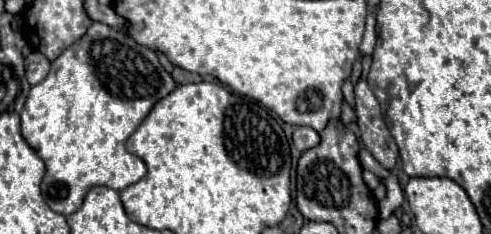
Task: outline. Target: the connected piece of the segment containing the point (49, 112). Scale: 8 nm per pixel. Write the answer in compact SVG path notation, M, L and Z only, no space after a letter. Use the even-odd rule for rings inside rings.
M92 23L90 29L74 45L62 51L52 63L44 81L30 89L30 95L22 109L22 137L46 163L46 175L42 179L42 197L52 211L70 215L82 207L84 195L90 187L104 185L116 191L140 181L146 175L146 163L126 151L126 139L144 121L156 101L176 89L172 75L160 65L156 53L144 45L138 45L126 33L114 31L104 23Z

